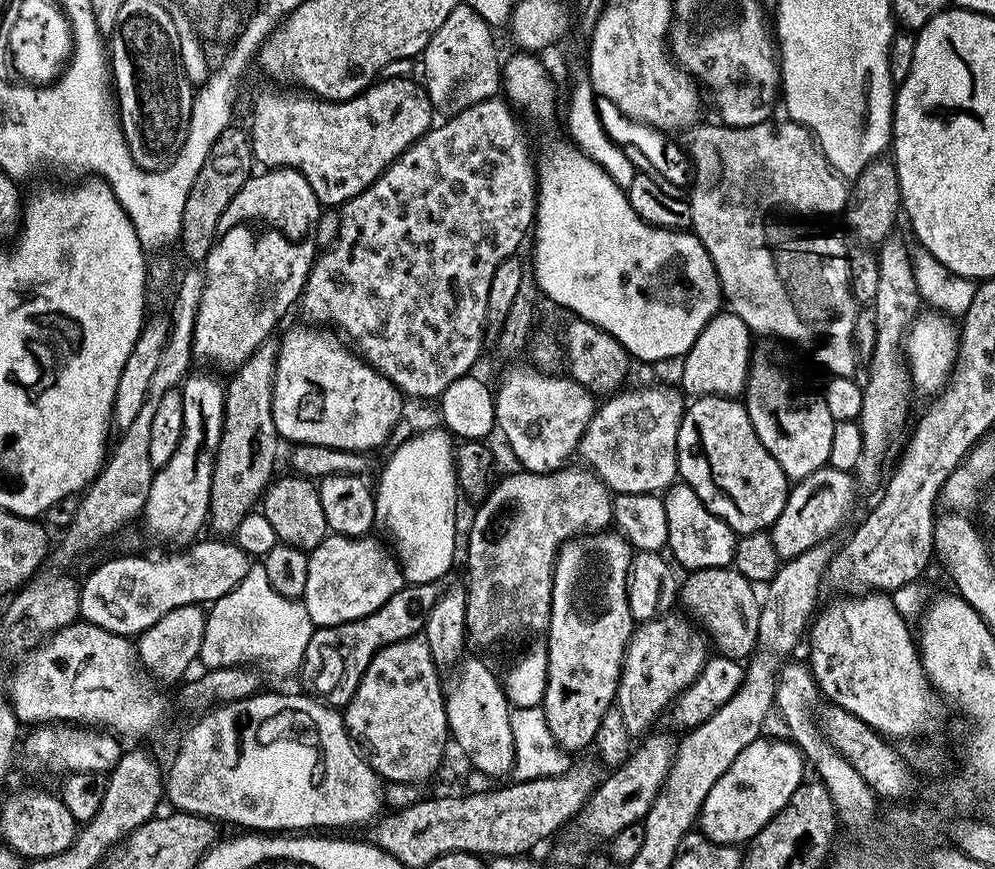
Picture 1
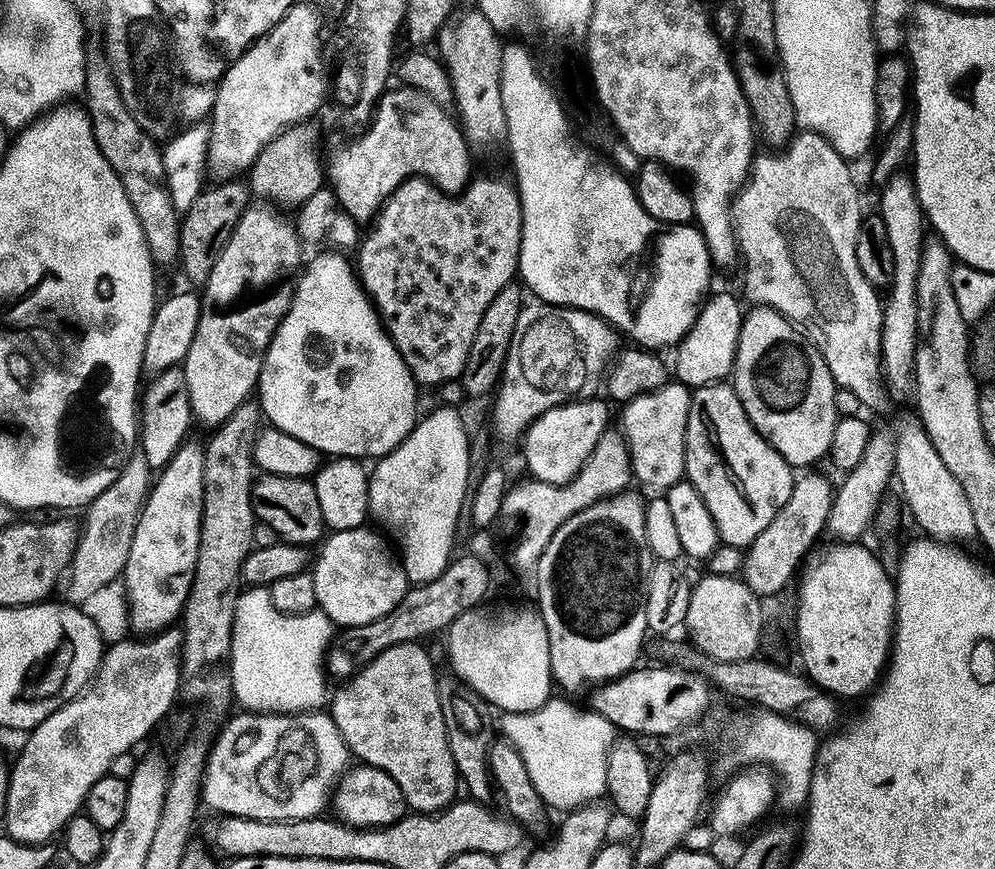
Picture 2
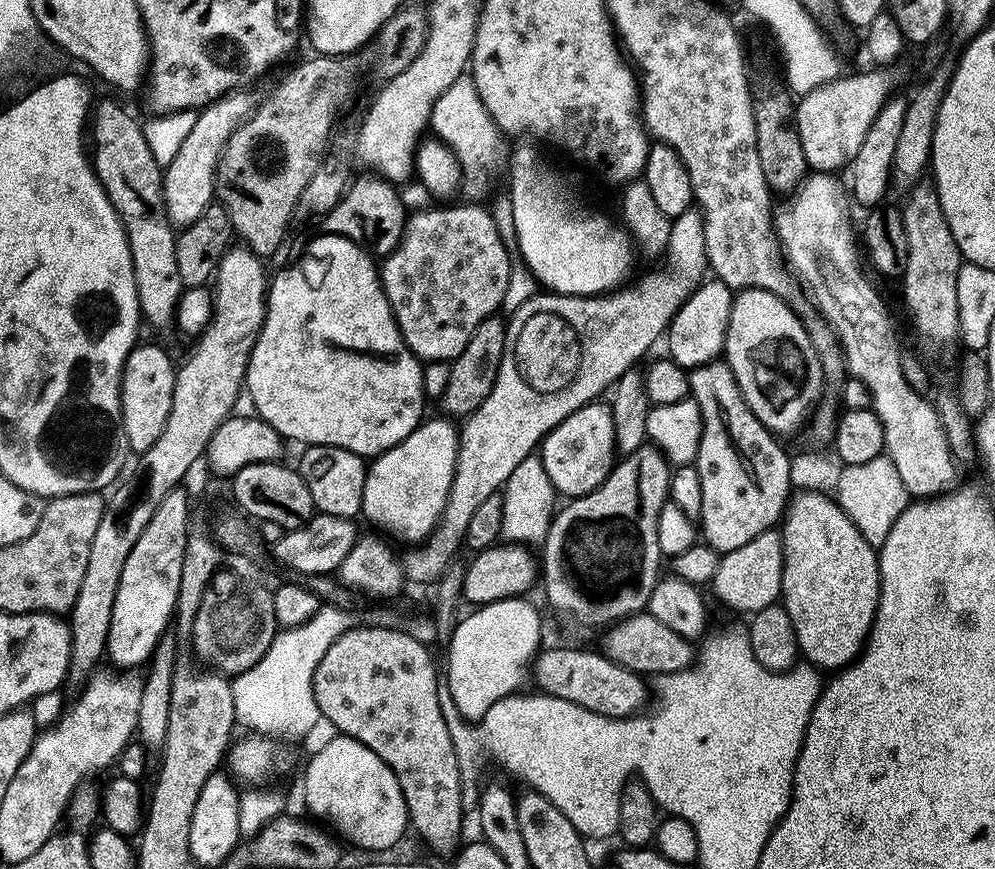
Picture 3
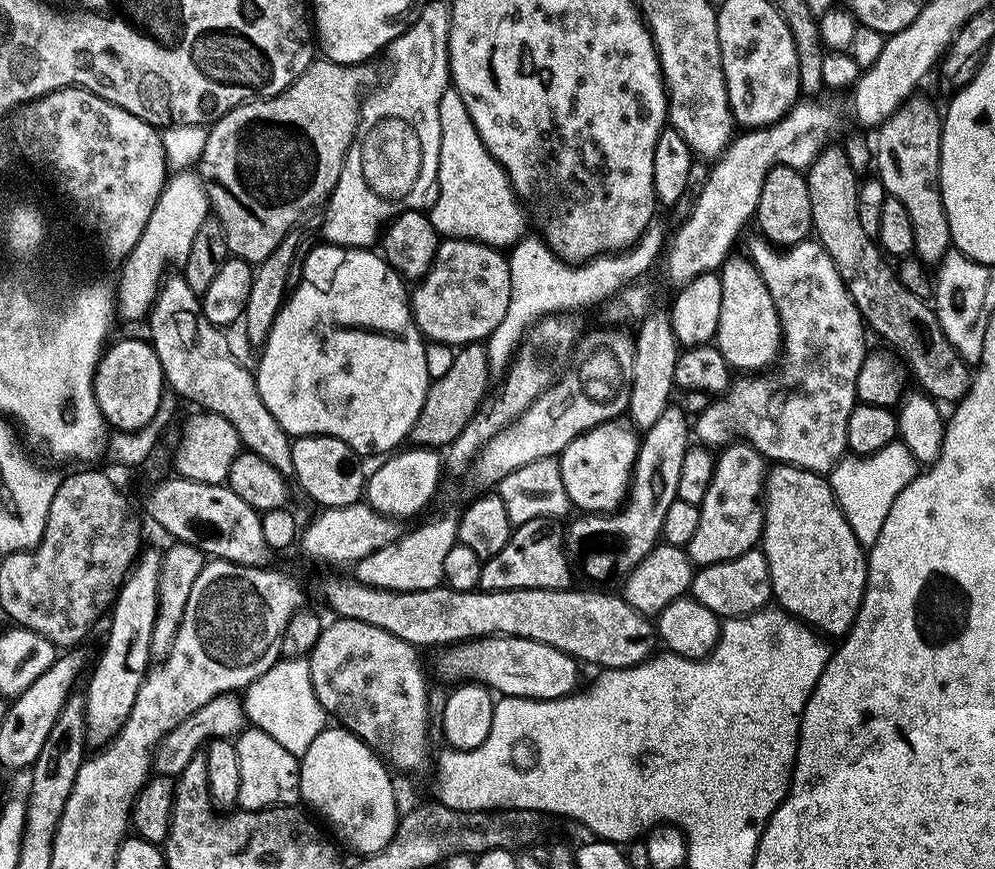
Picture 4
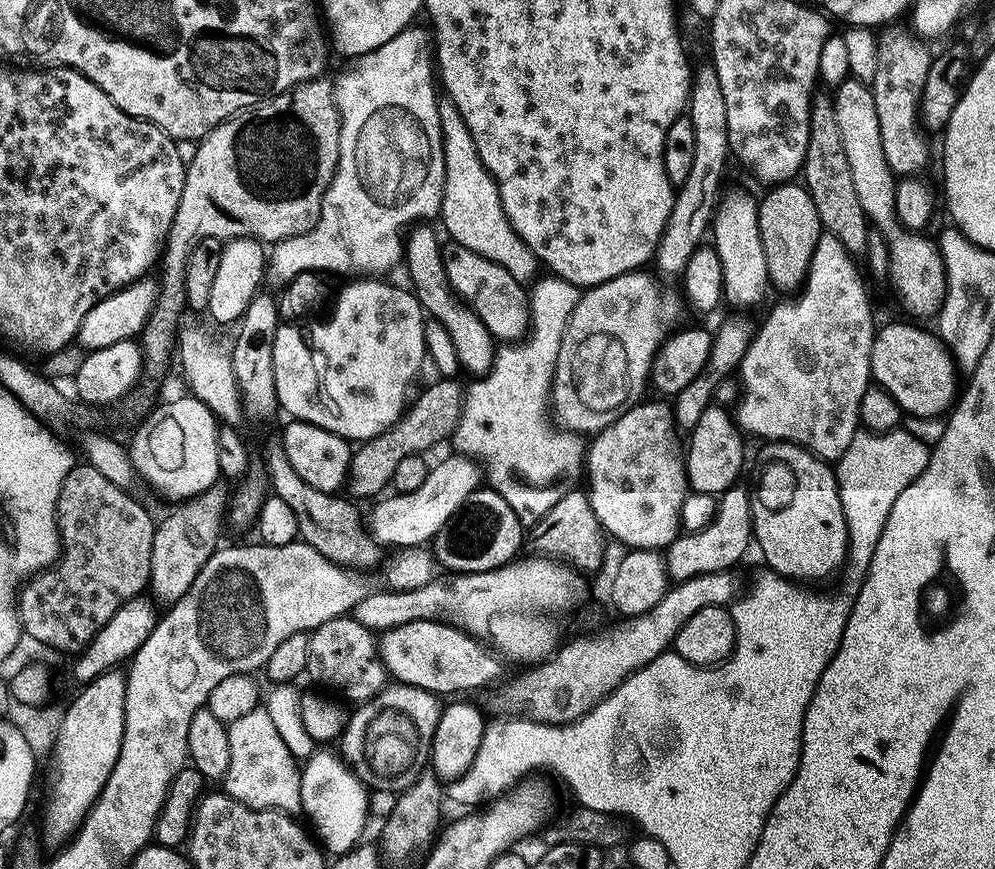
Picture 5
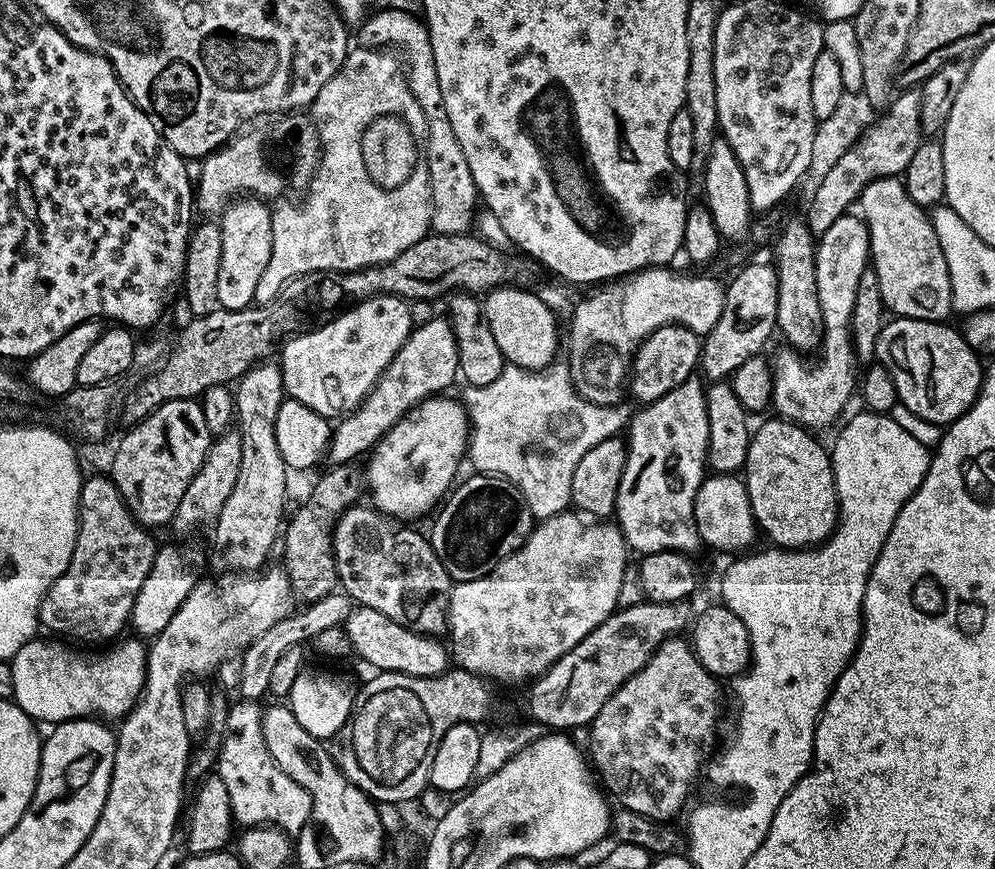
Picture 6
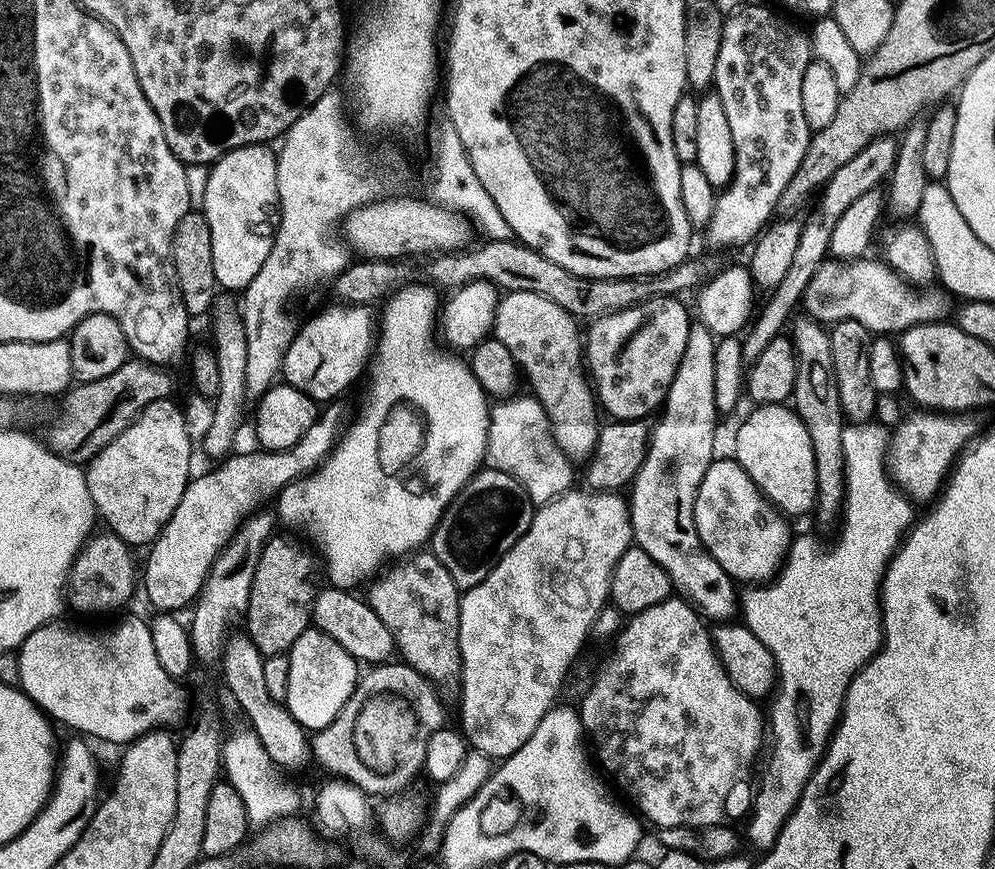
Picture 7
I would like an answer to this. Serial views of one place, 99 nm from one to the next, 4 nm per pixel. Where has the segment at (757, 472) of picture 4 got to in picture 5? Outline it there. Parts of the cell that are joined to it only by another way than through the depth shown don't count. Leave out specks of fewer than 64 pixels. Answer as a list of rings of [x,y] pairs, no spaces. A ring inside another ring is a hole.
[[[733,486],[720,493],[716,514],[702,530],[688,532],[668,545],[663,553],[669,577],[679,582],[698,578],[702,574],[714,574],[735,569],[735,564],[748,552],[748,544],[753,543],[752,496],[741,486]]]

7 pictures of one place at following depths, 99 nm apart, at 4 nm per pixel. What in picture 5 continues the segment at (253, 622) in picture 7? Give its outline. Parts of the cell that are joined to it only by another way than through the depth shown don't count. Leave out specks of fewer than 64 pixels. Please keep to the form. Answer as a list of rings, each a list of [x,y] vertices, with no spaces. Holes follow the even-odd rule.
[[[436,378],[436,381],[417,400],[415,397],[405,407],[404,415],[400,417],[398,423],[390,426],[374,439],[363,441],[353,451],[346,485],[349,497],[379,497],[385,491],[383,488],[395,478],[403,460],[408,460],[419,452],[428,452],[435,444],[440,444],[443,440],[447,441],[451,437],[460,421],[466,391],[465,385],[463,383],[460,385],[458,381],[459,379],[456,378]]]

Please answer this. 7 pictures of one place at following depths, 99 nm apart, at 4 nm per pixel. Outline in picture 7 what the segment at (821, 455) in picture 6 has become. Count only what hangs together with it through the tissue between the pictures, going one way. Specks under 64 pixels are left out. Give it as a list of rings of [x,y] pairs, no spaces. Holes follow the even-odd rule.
[[[762,404],[751,409],[753,412],[740,424],[736,432],[736,453],[734,459],[746,470],[746,474],[756,484],[756,489],[765,500],[785,517],[811,513],[816,507],[816,471],[814,470],[814,446],[806,426],[791,407],[784,404]]]

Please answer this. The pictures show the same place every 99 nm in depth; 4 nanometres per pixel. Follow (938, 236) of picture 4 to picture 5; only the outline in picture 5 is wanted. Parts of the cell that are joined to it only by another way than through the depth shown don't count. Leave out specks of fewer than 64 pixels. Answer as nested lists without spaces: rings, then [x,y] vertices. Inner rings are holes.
[[[888,26],[879,33],[878,70],[874,73],[874,82],[870,87],[878,114],[885,160],[892,173],[905,178],[923,173],[923,168],[928,164],[929,137],[920,119],[920,99],[926,86],[926,74],[932,65],[933,53],[927,52],[921,37],[907,27],[896,27],[900,26]]]

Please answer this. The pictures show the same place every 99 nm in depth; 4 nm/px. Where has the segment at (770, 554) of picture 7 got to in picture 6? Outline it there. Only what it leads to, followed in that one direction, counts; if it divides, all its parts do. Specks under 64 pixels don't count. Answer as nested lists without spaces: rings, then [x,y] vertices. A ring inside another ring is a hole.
[[[736,474],[705,475],[694,498],[694,522],[701,541],[720,552],[743,553],[753,547],[751,544],[758,537],[758,525],[752,516],[748,487]]]

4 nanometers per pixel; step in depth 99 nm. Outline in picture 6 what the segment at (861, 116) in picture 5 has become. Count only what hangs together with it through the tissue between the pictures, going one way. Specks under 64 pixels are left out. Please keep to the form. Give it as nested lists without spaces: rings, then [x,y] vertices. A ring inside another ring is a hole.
[[[894,176],[875,179],[874,182],[864,187],[858,206],[862,208],[860,210],[862,219],[868,227],[870,260],[878,276],[881,298],[885,307],[890,310],[892,308],[896,316],[940,323],[949,321],[955,311],[949,266],[929,213],[913,202],[908,191],[905,190],[903,181]]]

